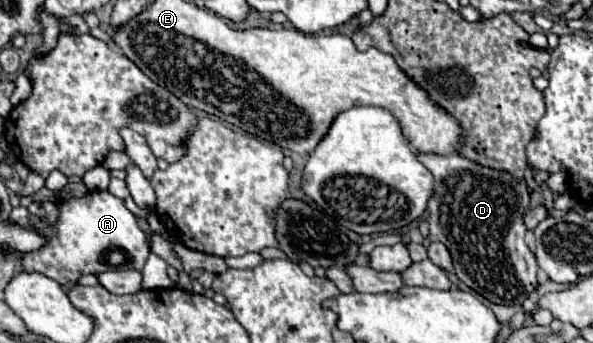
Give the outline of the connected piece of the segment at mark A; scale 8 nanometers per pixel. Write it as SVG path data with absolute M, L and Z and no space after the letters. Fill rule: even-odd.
M92 192L84 198L62 200L60 218L54 228L34 216L30 226L48 236L48 242L44 248L22 256L24 270L46 274L62 286L74 284L82 274L100 274L112 268L142 272L150 256L150 246L146 242L146 234L138 226L138 218L124 206L124 200L112 196L110 192ZM110 252L122 252L122 262L110 266Z

